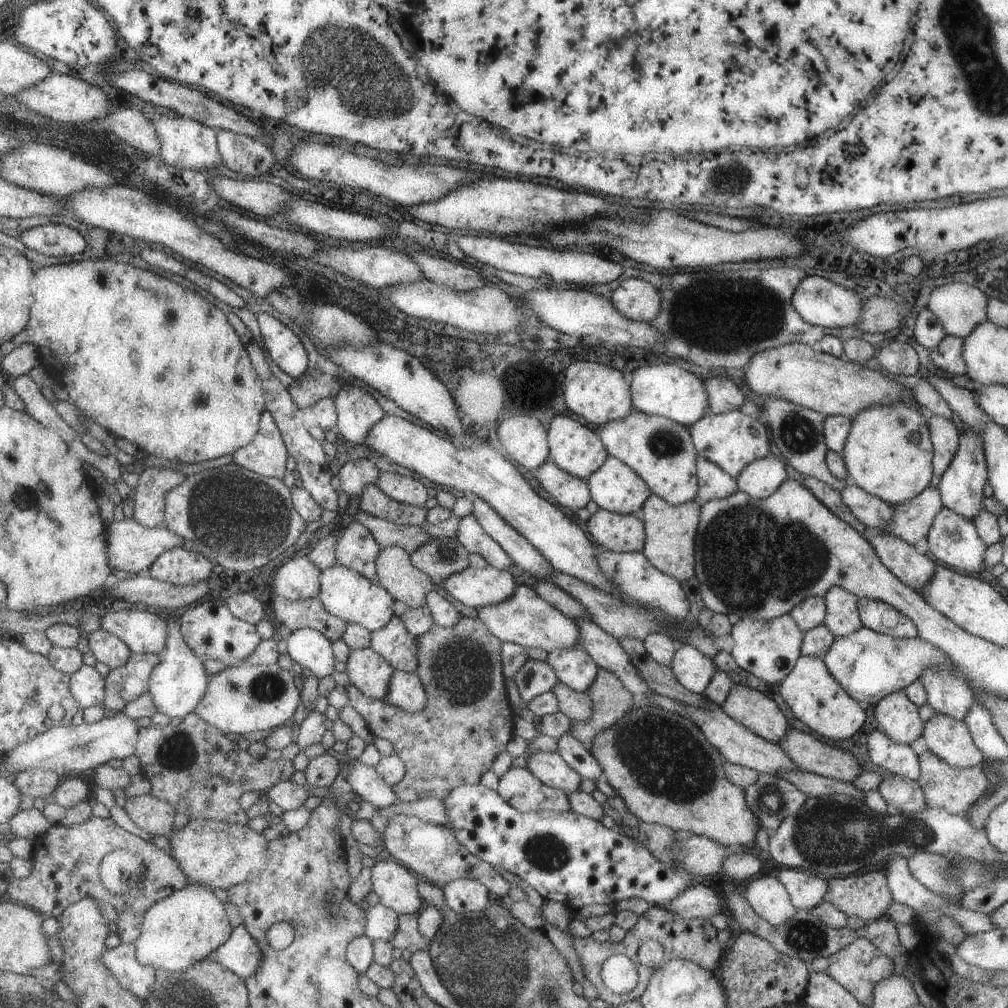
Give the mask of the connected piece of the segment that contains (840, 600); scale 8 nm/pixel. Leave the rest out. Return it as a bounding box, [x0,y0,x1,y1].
[822,588,862,637]

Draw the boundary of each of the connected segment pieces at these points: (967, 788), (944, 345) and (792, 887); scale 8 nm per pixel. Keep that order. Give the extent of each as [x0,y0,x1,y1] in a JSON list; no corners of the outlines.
[[916,751,988,815],[931,335,967,374],[775,868,827,910]]

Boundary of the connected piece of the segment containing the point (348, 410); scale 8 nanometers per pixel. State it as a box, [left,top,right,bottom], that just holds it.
[336,384,386,444]

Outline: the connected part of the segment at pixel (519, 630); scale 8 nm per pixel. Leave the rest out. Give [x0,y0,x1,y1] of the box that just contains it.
[473,585,579,653]

